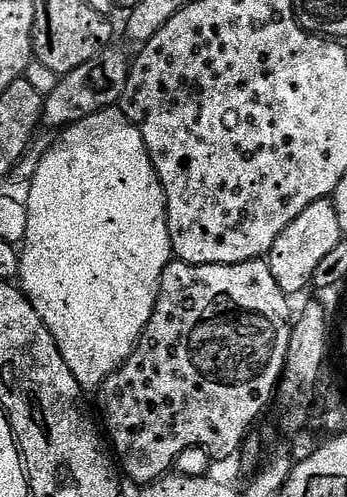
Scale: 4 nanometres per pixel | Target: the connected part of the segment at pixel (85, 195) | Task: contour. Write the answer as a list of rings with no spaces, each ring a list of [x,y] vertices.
[[[110,106],[102,112],[91,114],[77,124],[68,125],[58,136],[61,137],[46,150],[45,157],[38,162],[37,169],[33,172],[33,181],[29,184],[29,196],[24,197],[27,210],[27,234],[19,248],[21,265],[17,276],[19,287],[28,298],[30,306],[37,311],[39,318],[47,326],[47,330],[51,330],[51,338],[55,338],[55,346],[59,354],[63,354],[63,362],[67,362],[67,370],[75,374],[77,385],[83,390],[89,390],[89,388],[96,390],[132,354],[133,348],[139,342],[155,310],[163,270],[174,259],[169,237],[169,219],[165,209],[165,188],[159,182],[155,166],[147,154],[147,146],[143,142],[140,127],[131,123],[120,107]]]

